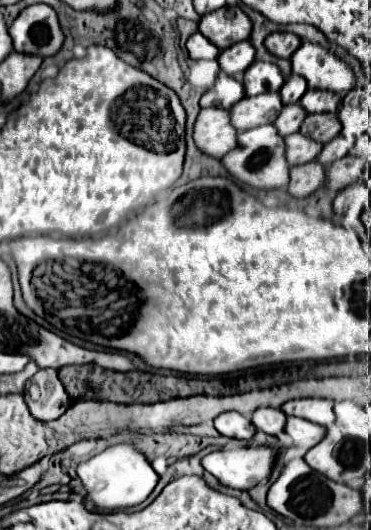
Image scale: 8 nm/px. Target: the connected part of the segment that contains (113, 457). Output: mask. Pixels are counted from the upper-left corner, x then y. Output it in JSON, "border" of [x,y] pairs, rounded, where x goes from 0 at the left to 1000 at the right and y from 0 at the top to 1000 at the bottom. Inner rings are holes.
{"border":[[[356,838],[296,842],[280,853],[248,860],[243,868],[210,875],[205,891],[237,925],[237,940],[264,958],[280,958],[280,962],[329,962],[329,958],[367,955],[388,947],[415,925],[415,917],[426,913],[426,894],[415,891],[394,860],[361,849]]]}

